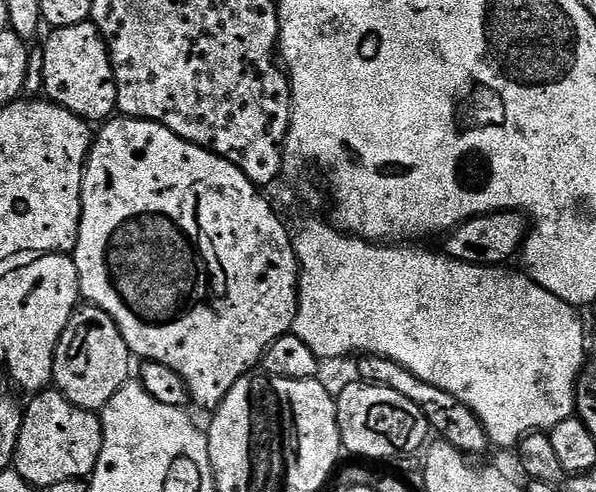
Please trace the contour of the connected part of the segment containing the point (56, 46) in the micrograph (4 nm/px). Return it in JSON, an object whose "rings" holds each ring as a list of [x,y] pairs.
{"rings":[[[90,20],[72,26],[60,26],[50,33],[47,42],[42,43],[45,56],[43,89],[46,97],[88,123],[99,124],[110,119],[117,110],[117,88],[111,67],[111,53],[107,51],[103,33]]]}

